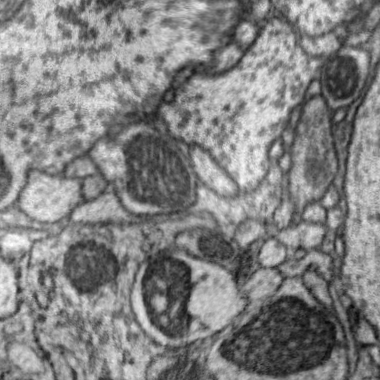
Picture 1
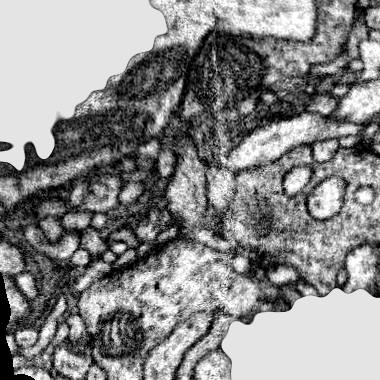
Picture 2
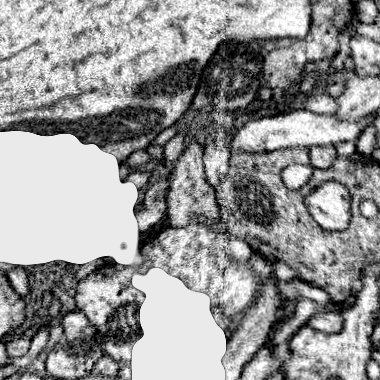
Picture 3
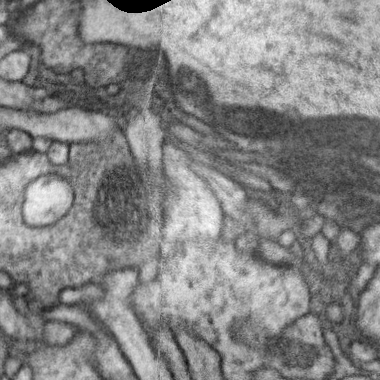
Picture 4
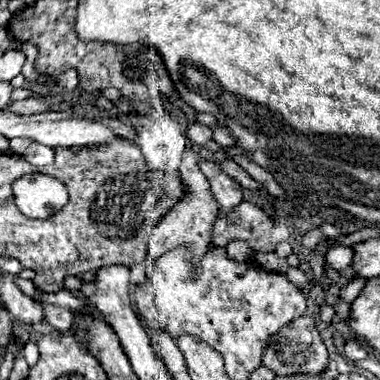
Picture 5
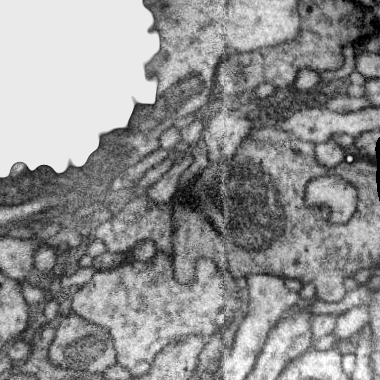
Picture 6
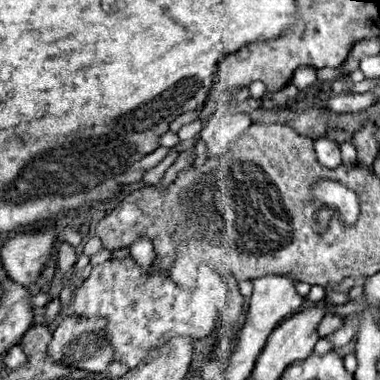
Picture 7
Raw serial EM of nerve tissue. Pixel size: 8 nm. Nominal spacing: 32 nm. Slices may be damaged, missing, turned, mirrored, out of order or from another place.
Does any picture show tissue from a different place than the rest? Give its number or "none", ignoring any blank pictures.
1

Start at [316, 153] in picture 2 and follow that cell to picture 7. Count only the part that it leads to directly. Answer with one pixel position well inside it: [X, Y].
[329, 154]

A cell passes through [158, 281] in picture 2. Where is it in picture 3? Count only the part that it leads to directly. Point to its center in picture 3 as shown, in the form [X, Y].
[135, 303]

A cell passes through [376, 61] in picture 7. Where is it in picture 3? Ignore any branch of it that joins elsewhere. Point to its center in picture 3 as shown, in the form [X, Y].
[370, 59]

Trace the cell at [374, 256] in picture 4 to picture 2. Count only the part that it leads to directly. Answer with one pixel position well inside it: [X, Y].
[6, 258]

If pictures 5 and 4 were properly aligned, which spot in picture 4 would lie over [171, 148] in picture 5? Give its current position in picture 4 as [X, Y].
[151, 137]

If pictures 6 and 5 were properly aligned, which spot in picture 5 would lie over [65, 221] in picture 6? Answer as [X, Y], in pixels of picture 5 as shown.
[319, 224]

